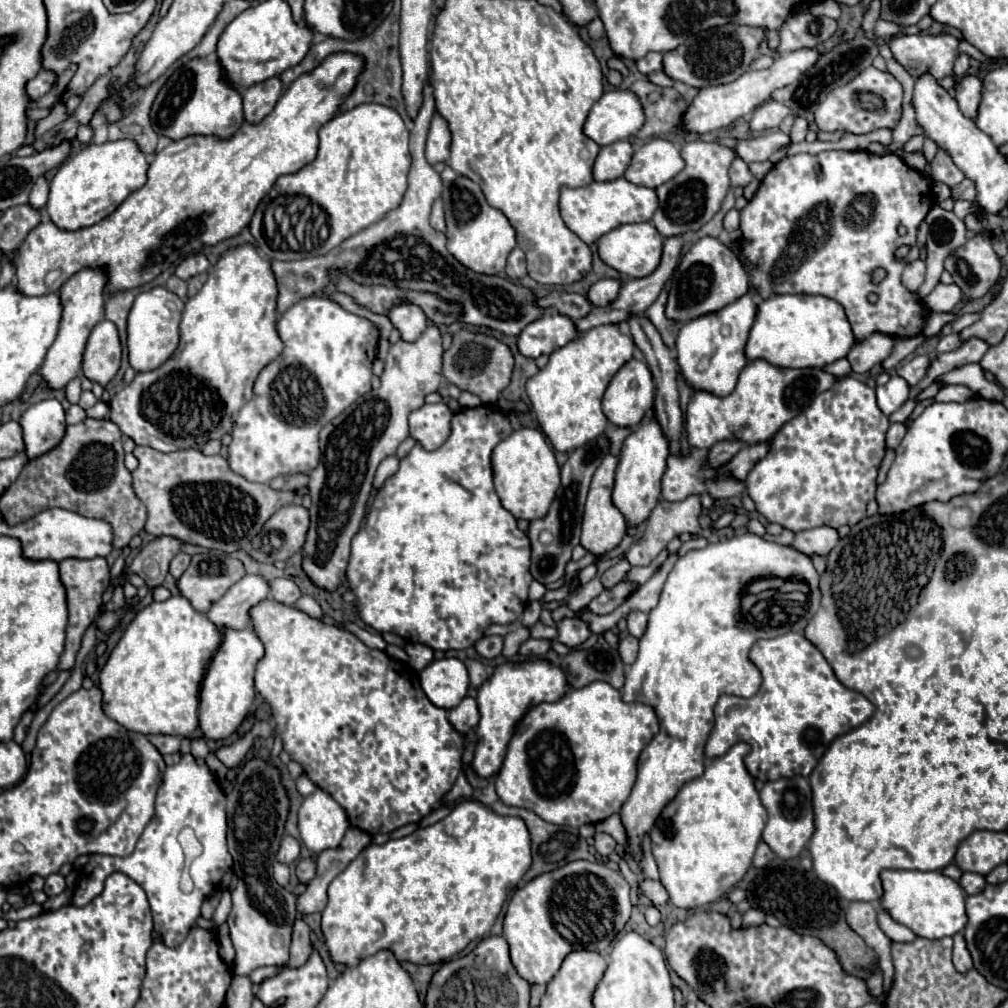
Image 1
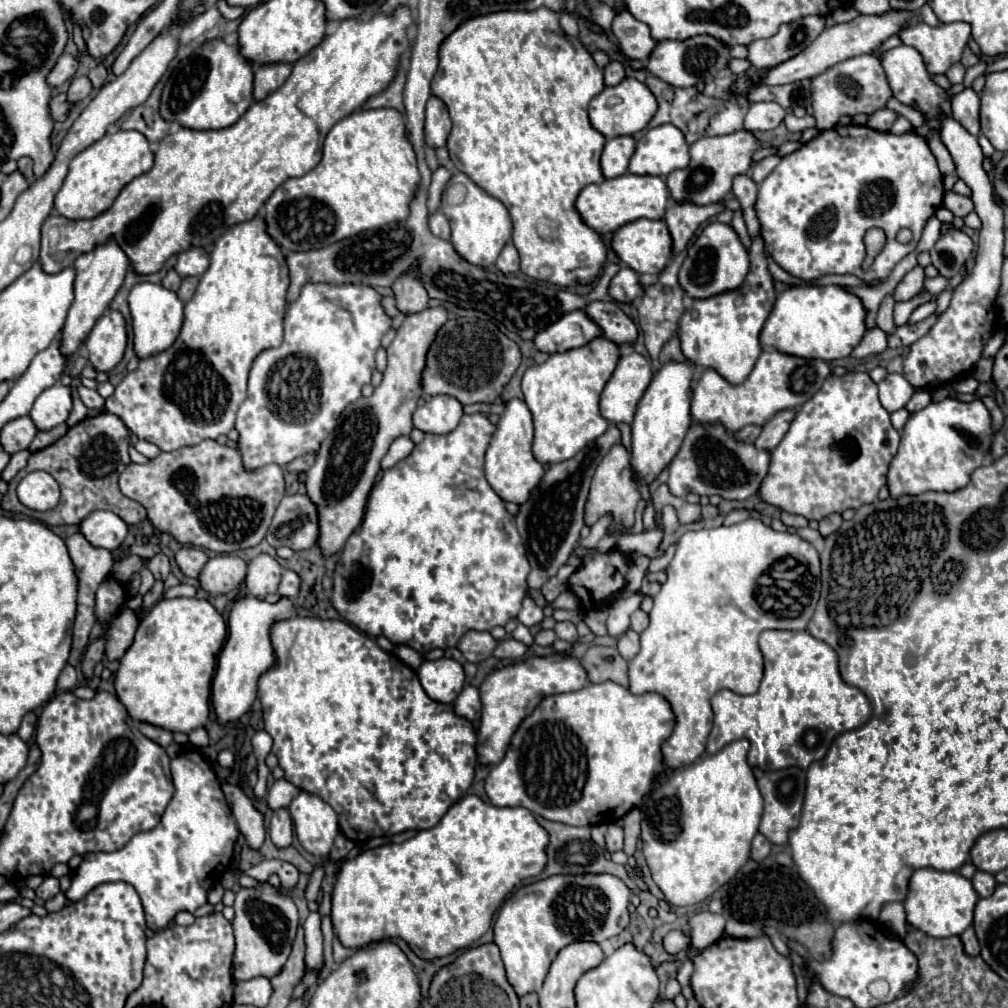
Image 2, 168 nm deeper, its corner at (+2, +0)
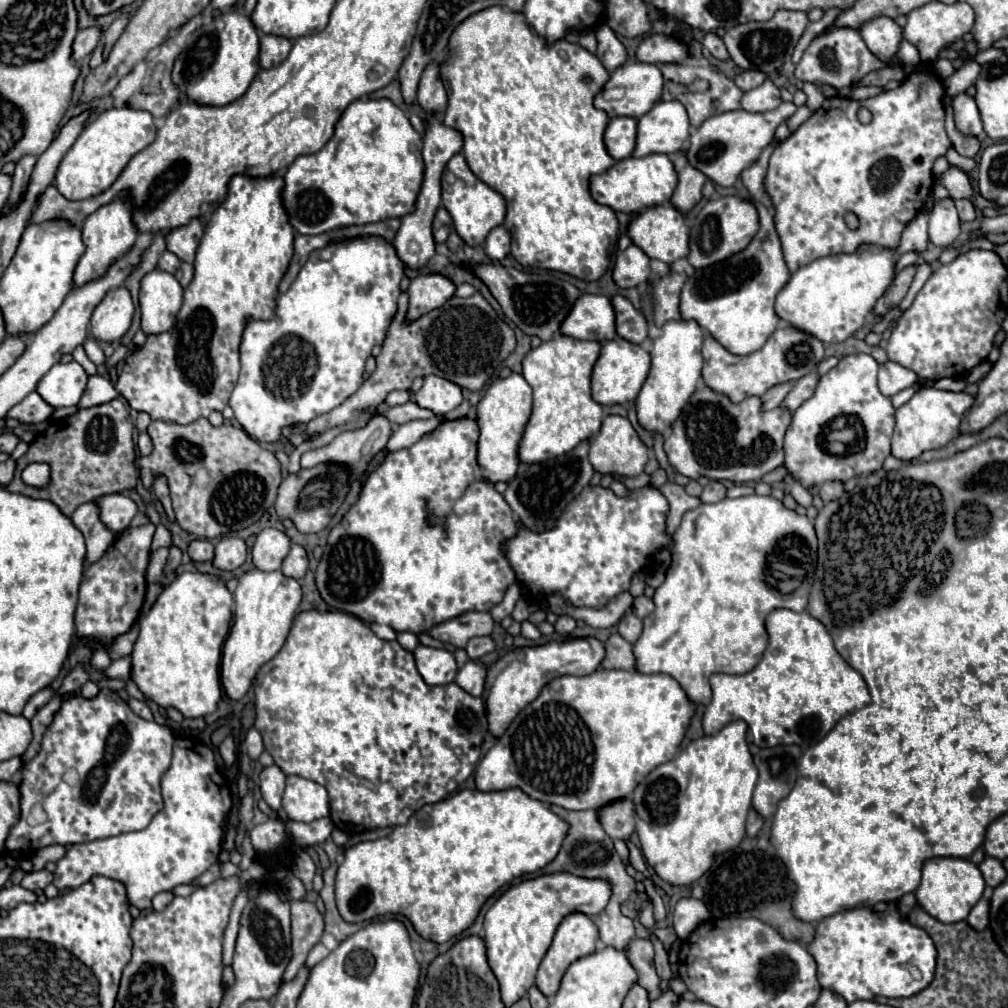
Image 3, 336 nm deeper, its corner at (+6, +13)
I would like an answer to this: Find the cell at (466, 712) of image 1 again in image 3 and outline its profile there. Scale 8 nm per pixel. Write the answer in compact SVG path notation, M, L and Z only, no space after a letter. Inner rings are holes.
M468 660L464 668L460 668L456 676L456 684L466 690L472 696L482 696L484 690L484 678L486 678L486 668L474 660Z

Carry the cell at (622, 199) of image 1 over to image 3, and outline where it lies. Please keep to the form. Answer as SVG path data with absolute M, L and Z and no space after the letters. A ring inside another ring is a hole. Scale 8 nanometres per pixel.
M650 154L644 158L630 156L624 160L618 160L616 166L612 166L610 170L590 178L590 194L594 202L604 204L612 208L614 212L624 212L624 214L640 212L648 206L668 202L674 188L676 188L676 172L666 154Z

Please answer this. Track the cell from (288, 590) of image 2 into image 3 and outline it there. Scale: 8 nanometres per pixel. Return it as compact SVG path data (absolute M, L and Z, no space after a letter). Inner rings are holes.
M292 546L290 552L288 552L288 556L286 556L284 562L282 562L282 572L288 574L290 578L300 580L300 578L304 578L306 570L308 570L306 550L304 550L302 546Z

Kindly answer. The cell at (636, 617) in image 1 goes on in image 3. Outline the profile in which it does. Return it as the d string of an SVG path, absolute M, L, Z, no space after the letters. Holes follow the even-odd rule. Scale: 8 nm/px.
M638 596L638 598L634 598L632 610L634 610L634 614L636 614L638 618L644 618L644 616L648 616L648 614L654 610L654 604L652 604L652 600L646 598L646 596Z

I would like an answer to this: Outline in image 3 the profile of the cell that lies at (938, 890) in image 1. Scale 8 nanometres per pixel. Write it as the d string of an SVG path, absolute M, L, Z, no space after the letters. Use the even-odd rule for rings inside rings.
M930 858L922 866L922 882L916 888L916 902L918 906L932 914L932 918L950 924L966 920L972 906L982 898L984 892L984 878L976 864L964 858Z

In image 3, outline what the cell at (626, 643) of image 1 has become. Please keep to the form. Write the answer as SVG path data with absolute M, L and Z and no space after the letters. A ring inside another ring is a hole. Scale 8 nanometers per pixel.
M626 612L626 614L622 616L622 620L618 622L618 634L620 634L624 640L628 640L628 642L634 644L634 642L638 640L640 632L642 632L642 620L636 618L632 612Z

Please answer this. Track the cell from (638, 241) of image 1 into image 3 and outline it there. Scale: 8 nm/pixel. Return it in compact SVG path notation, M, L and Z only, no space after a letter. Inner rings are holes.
M652 206L636 214L628 224L628 236L648 258L656 258L666 264L672 264L688 254L688 228L684 224L684 216L672 206Z

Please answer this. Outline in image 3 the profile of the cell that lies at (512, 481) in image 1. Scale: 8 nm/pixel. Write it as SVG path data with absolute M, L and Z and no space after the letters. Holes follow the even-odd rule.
M510 374L504 380L494 380L484 398L478 402L478 464L488 482L510 482L520 466L518 446L524 434L524 426L532 414L532 388L522 374Z

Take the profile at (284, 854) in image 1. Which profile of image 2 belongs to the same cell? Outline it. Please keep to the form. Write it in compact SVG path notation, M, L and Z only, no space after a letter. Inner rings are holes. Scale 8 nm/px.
M280 807L270 817L270 839L276 847L288 847L292 843L292 819L286 807Z

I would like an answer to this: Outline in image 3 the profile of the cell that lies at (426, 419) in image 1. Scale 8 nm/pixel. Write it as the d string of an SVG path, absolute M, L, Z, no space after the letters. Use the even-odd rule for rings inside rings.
M426 376L424 386L414 394L414 402L442 418L462 402L462 390L446 378Z

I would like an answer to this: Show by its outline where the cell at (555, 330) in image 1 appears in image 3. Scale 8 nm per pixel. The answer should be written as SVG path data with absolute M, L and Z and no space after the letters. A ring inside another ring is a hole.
M582 294L568 318L560 324L560 334L582 340L596 340L600 344L616 338L614 310L610 298L598 294Z

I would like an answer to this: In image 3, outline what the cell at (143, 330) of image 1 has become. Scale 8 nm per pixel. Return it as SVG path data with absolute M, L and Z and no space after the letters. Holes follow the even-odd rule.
M152 270L140 280L140 328L146 336L172 328L182 306L182 286L162 270Z

